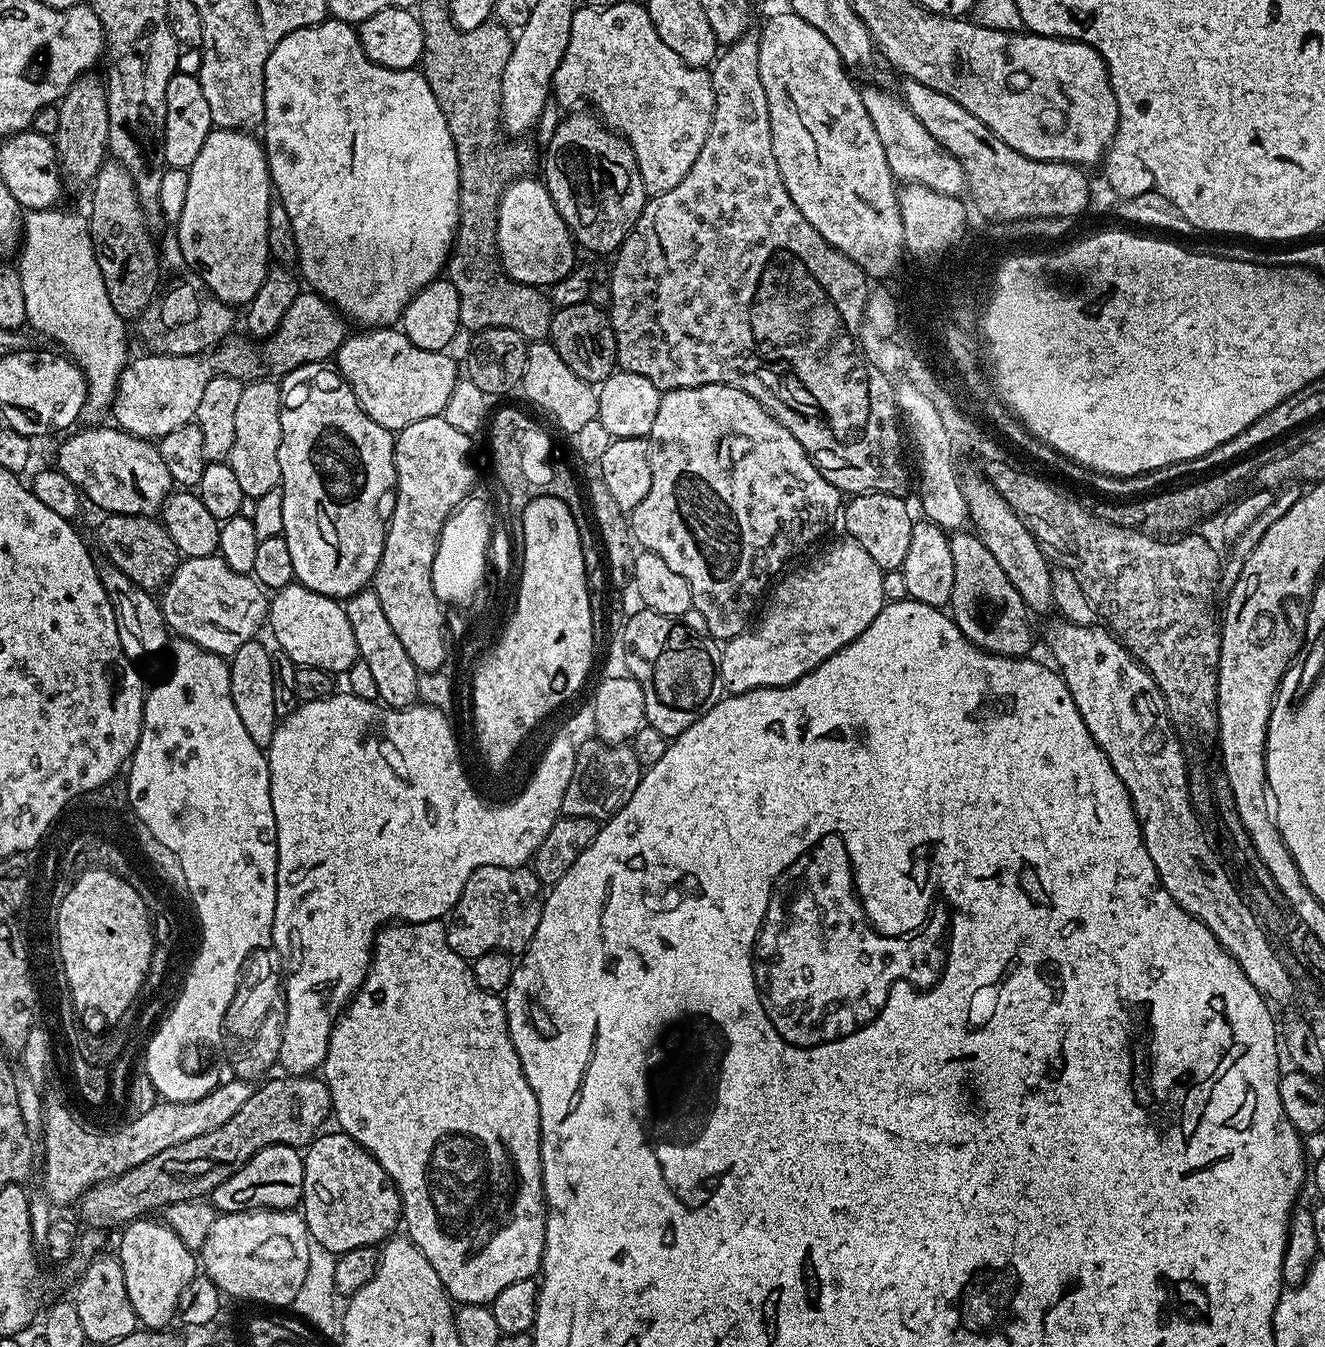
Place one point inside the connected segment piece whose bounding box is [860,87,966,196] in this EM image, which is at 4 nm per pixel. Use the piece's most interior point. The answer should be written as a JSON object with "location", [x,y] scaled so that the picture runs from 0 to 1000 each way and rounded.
{"location":[690,116]}

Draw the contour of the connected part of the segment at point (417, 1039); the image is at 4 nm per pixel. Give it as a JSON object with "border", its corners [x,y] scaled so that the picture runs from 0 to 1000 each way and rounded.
{"border":[[[332,683],[315,686],[297,684],[284,693],[281,714],[276,726],[267,742],[257,751],[249,768],[249,777],[243,791],[243,801],[251,813],[251,824],[252,831],[257,834],[254,834],[256,840],[269,846],[299,878],[302,885],[303,909],[306,912],[308,911],[307,920],[312,921],[315,928],[322,931],[325,940],[328,940],[331,949],[335,952],[335,957],[345,969],[371,969],[371,965],[376,964],[376,961],[379,961],[382,955],[385,955],[385,952],[402,950],[408,944],[414,898],[408,862],[406,815],[397,800],[388,774],[385,771],[383,751],[380,748],[380,742],[361,731],[354,713],[340,702],[337,688]]]}

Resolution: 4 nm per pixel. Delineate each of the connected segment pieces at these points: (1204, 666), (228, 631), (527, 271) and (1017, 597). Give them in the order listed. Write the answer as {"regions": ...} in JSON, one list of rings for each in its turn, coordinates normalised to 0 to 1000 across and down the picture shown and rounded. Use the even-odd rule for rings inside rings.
{"regions":[[[[749,344],[744,350],[744,355],[753,364],[753,367],[756,367],[756,370],[759,370],[759,373],[765,379],[765,382],[768,382],[768,385],[775,390],[780,396],[780,399],[785,403],[785,406],[795,416],[797,416],[801,422],[808,424],[811,426],[811,431],[817,437],[817,441],[822,445],[824,451],[828,458],[842,471],[846,478],[860,491],[866,500],[871,503],[872,509],[877,512],[878,520],[882,525],[882,534],[884,540],[887,540],[888,546],[891,547],[891,552],[897,559],[906,558],[908,555],[915,555],[916,550],[918,549],[921,543],[921,537],[919,536],[919,530],[918,525],[919,524],[919,494],[921,494],[921,464],[919,460],[919,448],[918,451],[918,439],[919,440],[919,434],[921,433],[921,422],[922,421],[922,411],[918,411],[918,407],[909,398],[900,398],[903,396],[894,396],[890,399],[873,399],[872,398],[866,398],[864,395],[861,395],[857,392],[845,392],[842,389],[836,389],[835,387],[828,383],[824,382],[820,376],[817,377],[815,374],[811,374],[809,371],[805,371],[798,363],[794,359],[790,359],[786,354],[780,354],[779,351],[774,352],[774,356],[768,355],[756,355],[756,347],[753,344]]],[[[166,411],[155,414],[139,414],[135,416],[127,432],[122,437],[120,443],[121,451],[128,467],[137,474],[146,476],[153,482],[170,488],[174,488],[179,484],[183,477],[194,473],[193,470],[198,467],[202,457],[203,443],[200,437],[194,434],[188,425],[177,424]]],[[[401,130],[393,131],[379,144],[374,160],[374,189],[377,191],[377,197],[385,206],[402,212],[416,212],[432,203],[435,198],[436,184],[424,159],[421,159],[420,151],[415,147],[413,137],[410,133],[402,133]]],[[[719,394],[715,402],[717,402],[717,412],[720,414],[720,438],[717,446],[717,457],[722,461],[723,468],[726,468],[728,473],[742,484],[749,484],[754,487],[775,488],[778,485],[776,483],[779,481],[779,466],[776,464],[777,455],[773,448],[771,441],[765,438],[762,429],[759,429],[756,420],[753,420],[750,411],[744,408],[744,405],[740,402],[736,394]]]]}

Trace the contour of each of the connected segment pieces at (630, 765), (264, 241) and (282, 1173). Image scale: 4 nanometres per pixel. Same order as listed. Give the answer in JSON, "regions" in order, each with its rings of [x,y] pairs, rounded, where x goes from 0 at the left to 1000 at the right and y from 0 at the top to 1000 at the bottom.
{"regions":[[[[452,548],[446,549],[435,555],[433,575],[430,578],[430,584],[427,584],[427,589],[424,592],[423,602],[427,606],[442,606],[446,609],[455,610],[460,606],[463,606],[472,595],[475,595],[475,589],[478,589],[478,586],[482,586],[485,568],[482,566],[480,558],[473,552],[458,552]]],[[[161,94],[155,105],[152,105],[152,111],[149,111],[149,117],[142,124],[140,150],[137,152],[137,162],[131,168],[133,181],[137,192],[143,196],[141,198],[150,203],[158,215],[174,227],[187,226],[192,218],[195,218],[195,212],[202,206],[204,198],[202,160],[207,140],[199,108],[190,101],[192,100],[187,97]]],[[[215,849],[195,854],[171,878],[158,886],[158,893],[164,901],[189,900],[192,897],[220,898],[229,890],[229,859]]]]}

